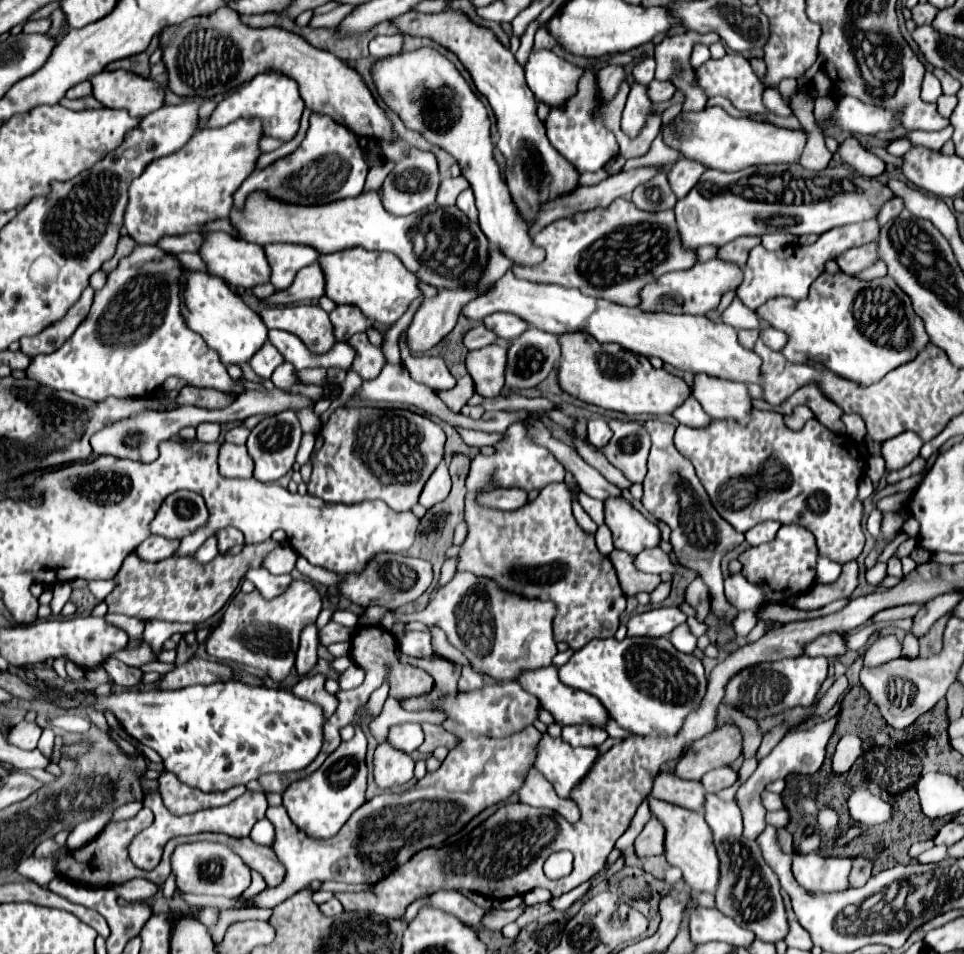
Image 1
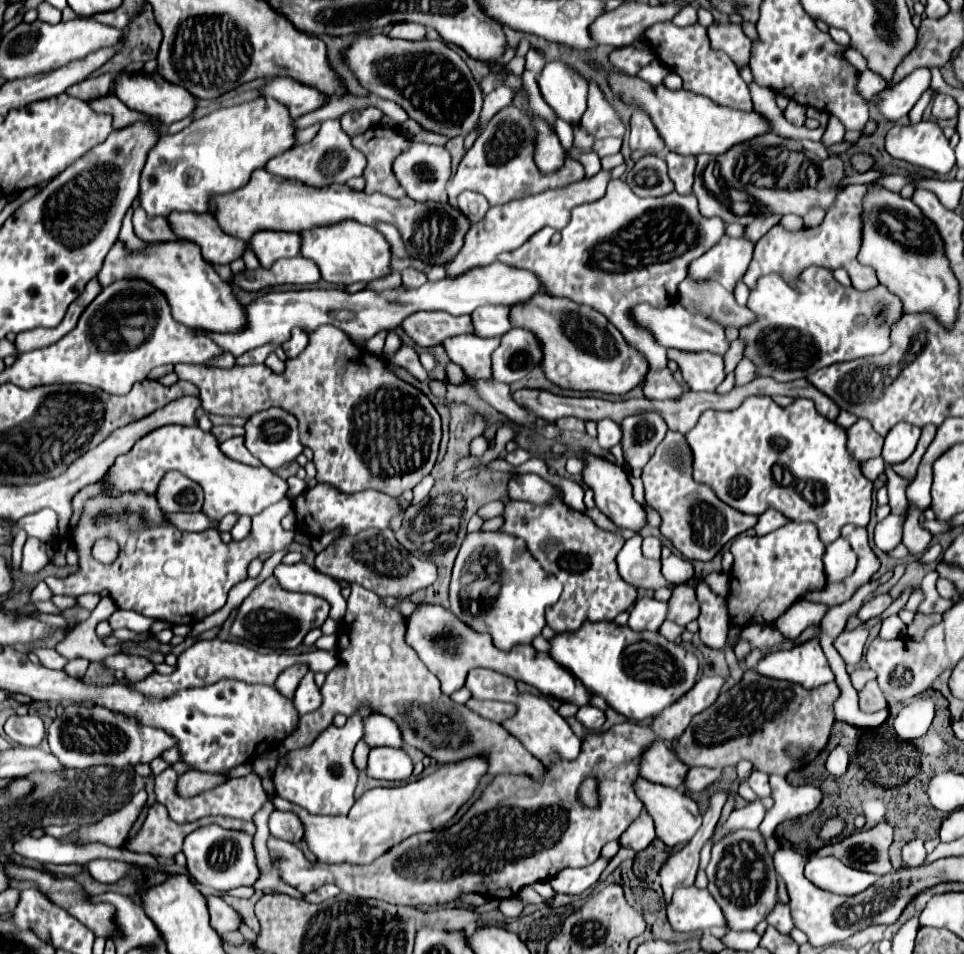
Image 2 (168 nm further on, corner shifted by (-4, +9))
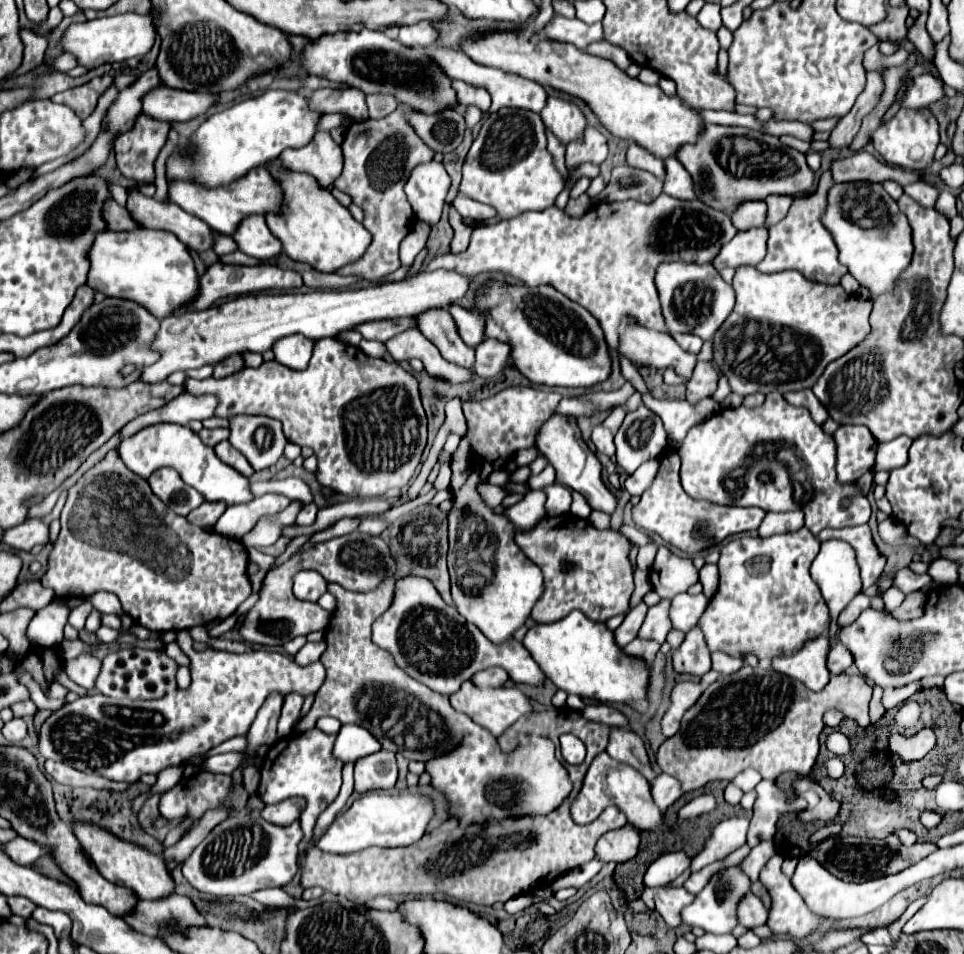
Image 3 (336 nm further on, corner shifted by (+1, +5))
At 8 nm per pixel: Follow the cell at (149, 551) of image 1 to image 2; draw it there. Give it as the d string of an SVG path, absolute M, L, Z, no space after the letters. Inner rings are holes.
M204 511L166 513L166 519L170 519L170 523L174 523L182 531L204 531L210 527L218 527L218 521L208 521L208 515Z

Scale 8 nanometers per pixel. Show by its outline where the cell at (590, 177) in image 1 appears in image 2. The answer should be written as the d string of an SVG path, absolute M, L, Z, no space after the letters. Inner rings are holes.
M516 105L504 107L484 125L478 139L460 161L454 179L448 183L450 203L454 203L462 191L476 191L482 193L492 207L496 207L532 193L542 193L544 189L556 189L584 179L584 167L570 155L566 155L564 169L556 169L556 173L540 173L532 161L534 149L536 129L532 129L532 115Z

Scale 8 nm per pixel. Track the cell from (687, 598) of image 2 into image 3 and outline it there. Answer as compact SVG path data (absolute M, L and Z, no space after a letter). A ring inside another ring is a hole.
M661 599L657 605L649 607L647 617L639 629L639 637L655 639L655 641L663 643L667 633L673 629L671 619L669 619L669 607L671 607L669 599Z

